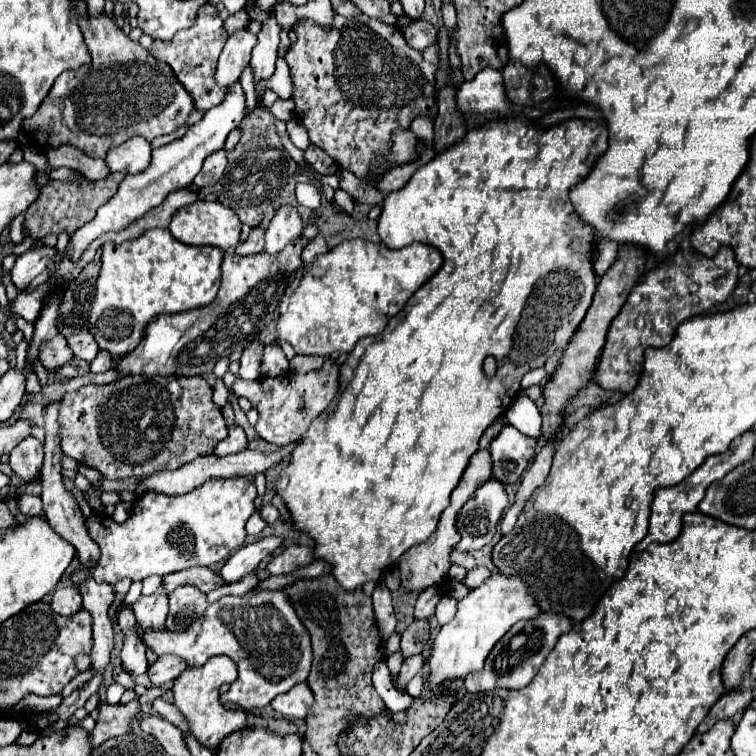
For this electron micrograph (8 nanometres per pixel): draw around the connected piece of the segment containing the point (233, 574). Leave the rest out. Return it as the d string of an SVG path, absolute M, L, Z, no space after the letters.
M268 535L262 537L260 541L248 543L244 547L240 547L228 561L226 565L220 569L220 575L226 583L234 583L238 579L242 579L246 573L254 571L258 567L258 563L268 557L270 553L274 553L280 545L282 545L282 537L276 535Z

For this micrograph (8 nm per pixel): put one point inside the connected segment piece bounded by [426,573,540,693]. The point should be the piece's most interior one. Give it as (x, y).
(486, 613)

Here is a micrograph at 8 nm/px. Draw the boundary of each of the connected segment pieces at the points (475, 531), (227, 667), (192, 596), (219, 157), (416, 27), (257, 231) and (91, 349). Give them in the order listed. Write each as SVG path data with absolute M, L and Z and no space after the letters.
M496 479L486 481L460 509L456 527L462 535L462 541L454 549L476 551L490 543L508 505L508 493L504 485Z
M210 657L202 669L184 669L184 673L174 681L174 705L182 711L182 715L188 719L190 733L204 745L204 747L218 747L220 741L242 729L246 725L246 713L242 709L226 709L220 705L220 685L222 683L234 683L238 677L236 665L230 661L230 657Z
M184 585L170 593L170 613L166 627L172 631L184 631L192 621L196 621L208 607L206 593L192 585Z
M216 151L216 153L212 153L212 155L204 161L200 173L194 177L194 183L196 183L200 189L202 189L202 187L212 187L212 185L216 185L216 181L222 177L224 169L226 169L226 153L224 153L224 151Z
M418 19L412 25L408 25L408 29L400 29L400 31L404 33L408 45L418 51L424 51L428 45L436 41L436 29L424 19Z
M258 225L258 227L252 227L248 239L236 247L236 253L252 255L252 253L260 253L262 249L264 249L264 229Z
M76 333L76 335L68 337L68 345L78 359L84 359L88 363L100 353L100 349L90 333Z

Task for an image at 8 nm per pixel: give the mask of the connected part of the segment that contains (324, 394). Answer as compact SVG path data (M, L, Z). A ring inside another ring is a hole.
M326 359L320 369L304 373L304 375L290 371L280 377L260 377L256 381L236 379L232 389L236 397L246 397L252 403L252 407L260 413L260 419L254 425L258 437L282 447L304 437L310 423L336 397L340 389L340 367L332 359Z

